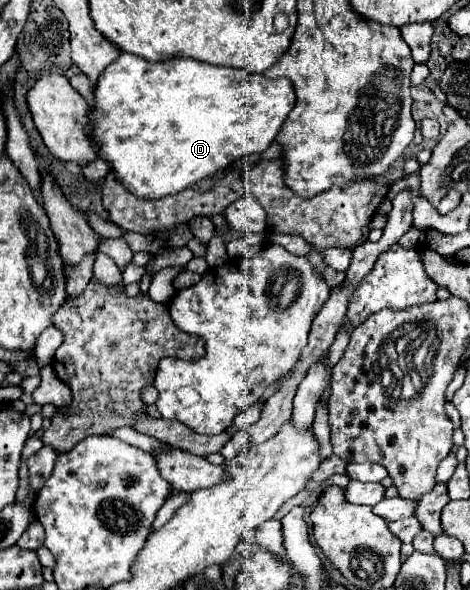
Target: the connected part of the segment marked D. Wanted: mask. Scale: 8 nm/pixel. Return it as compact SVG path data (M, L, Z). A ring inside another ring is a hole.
M121 53L111 65L105 67L105 71L99 75L97 85L93 89L93 105L89 107L89 121L91 121L91 131L93 131L93 139L99 147L97 157L107 161L111 171L115 173L117 181L135 197L141 199L161 199L165 195L175 195L187 187L191 187L193 183L197 183L199 179L213 175L225 167L229 167L233 161L241 159L241 157L249 157L253 153L263 153L275 139L275 135L279 133L281 125L285 123L285 117L289 115L289 109L293 109L293 85L289 85L289 81L285 81L285 77L281 79L265 79L263 75L251 75L245 73L243 69L229 69L229 67L213 67L209 63L203 61L195 61L195 59L169 59L163 63L149 63L137 55L131 53Z

